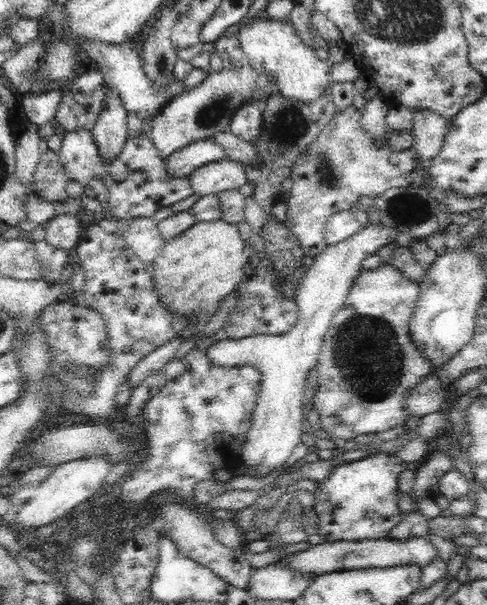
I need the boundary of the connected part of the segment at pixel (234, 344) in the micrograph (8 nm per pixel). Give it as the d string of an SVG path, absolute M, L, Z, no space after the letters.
M380 222L370 223L363 226L351 238L335 245L328 245L321 253L315 254L313 264L303 274L301 283L296 289L295 300L298 307L296 324L283 335L254 335L241 339L221 340L211 343L211 347L208 347L205 357L215 366L251 365L261 374L260 392L256 399L252 425L246 434L246 443L238 451L236 457L236 461L250 467L245 475L263 478L269 476L272 471L282 471L283 463L286 463L294 448L301 442L303 437L301 398L304 395L307 374L317 365L325 334L333 322L332 317L345 305L346 297L355 278L362 272L361 265L365 257L376 254L380 247L394 242L397 235L399 231L393 227L385 227Z

